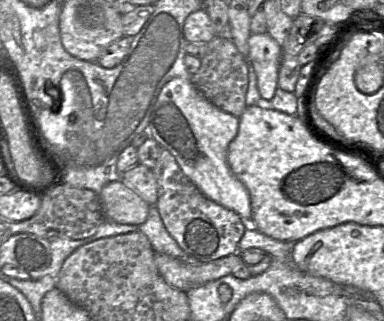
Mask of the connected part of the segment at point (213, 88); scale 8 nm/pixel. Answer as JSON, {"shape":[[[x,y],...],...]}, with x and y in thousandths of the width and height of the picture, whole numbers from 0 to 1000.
{"shape":[[[563,112],[539,134],[536,168],[521,187],[521,212],[495,237],[492,252],[555,327],[625,364],[641,340],[638,302],[646,274],[643,184],[602,121]]]}

